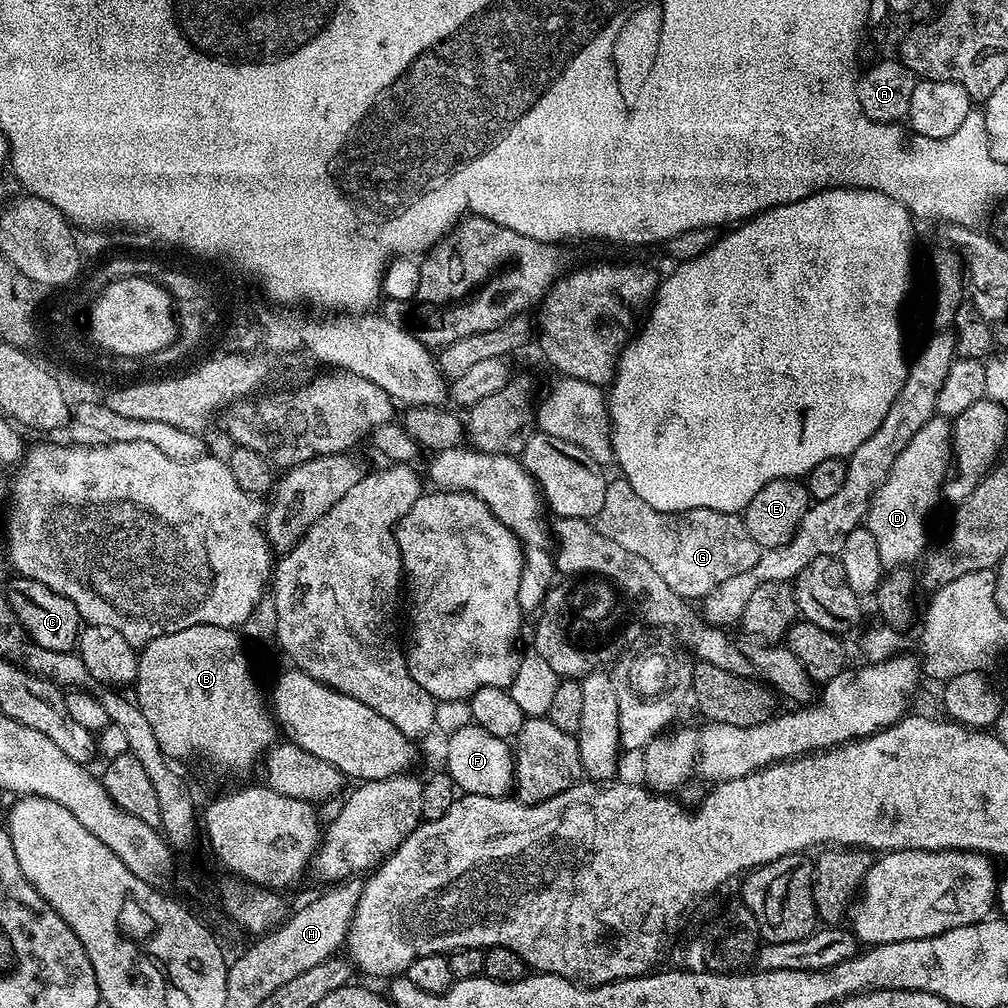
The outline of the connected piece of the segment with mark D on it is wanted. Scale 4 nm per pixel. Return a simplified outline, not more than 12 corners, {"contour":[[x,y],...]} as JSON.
{"contour":[[933,416],[869,502],[885,569],[929,551],[928,519],[952,467],[952,426]]}

